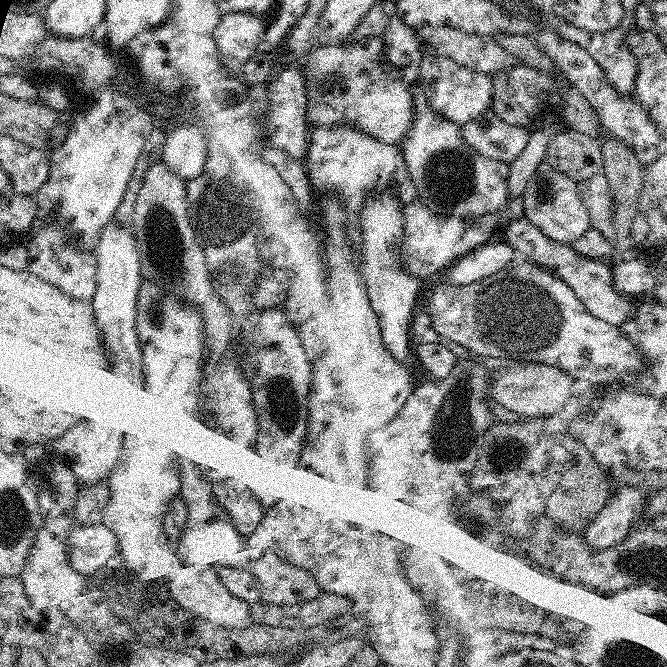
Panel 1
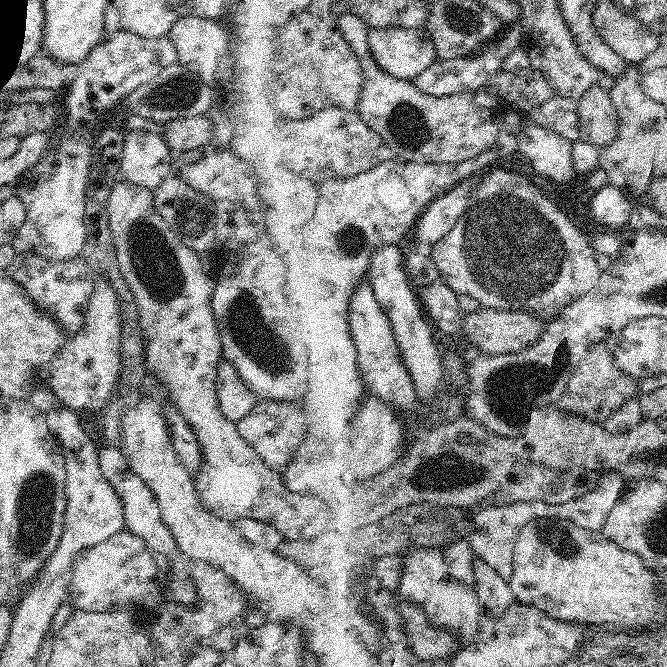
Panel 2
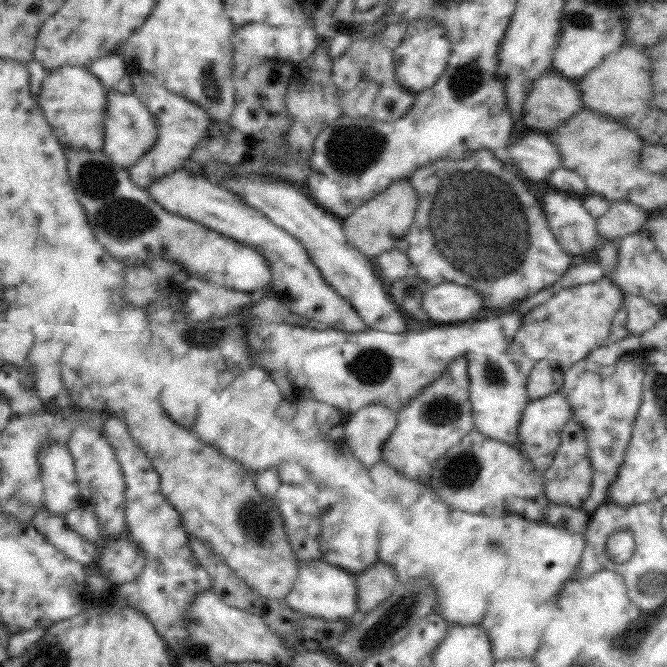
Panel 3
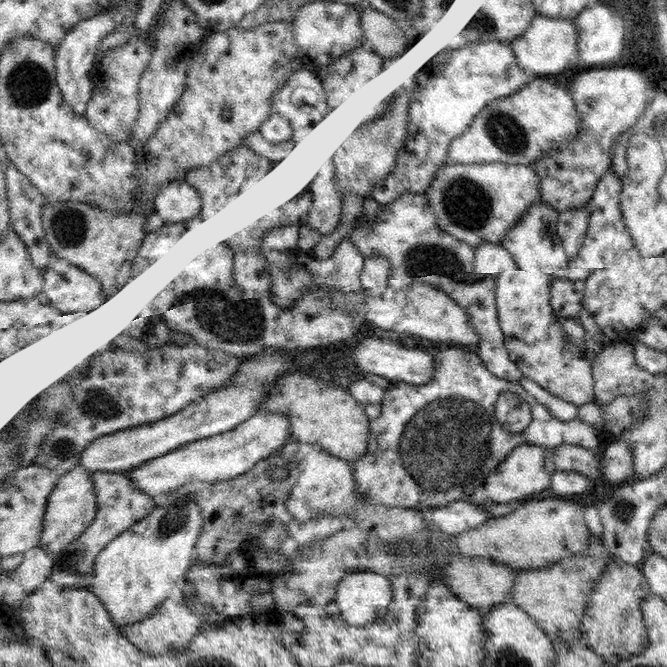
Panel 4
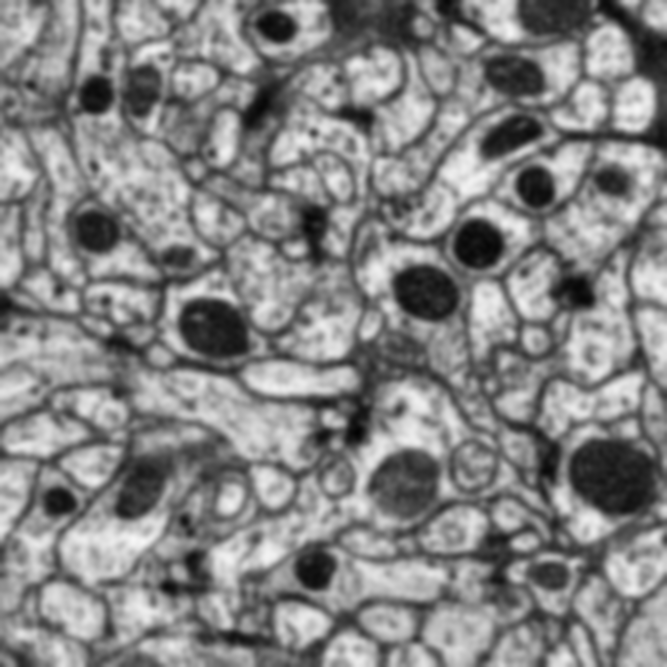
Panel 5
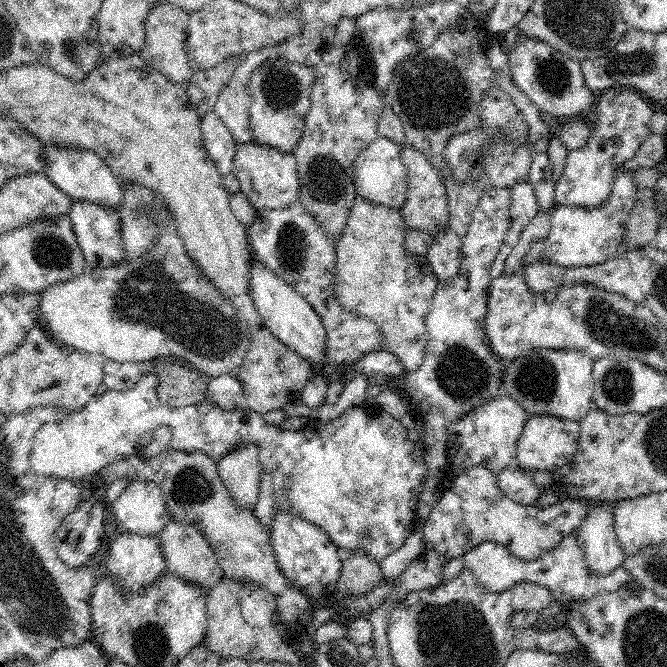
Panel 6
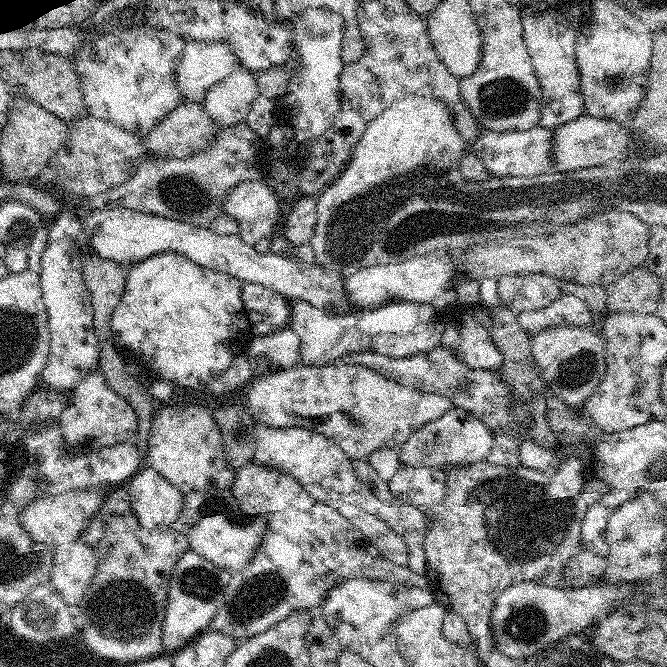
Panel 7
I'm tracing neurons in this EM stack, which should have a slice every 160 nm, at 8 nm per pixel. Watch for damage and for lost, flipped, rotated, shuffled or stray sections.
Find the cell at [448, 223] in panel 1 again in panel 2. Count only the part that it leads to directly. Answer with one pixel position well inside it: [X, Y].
[355, 215]

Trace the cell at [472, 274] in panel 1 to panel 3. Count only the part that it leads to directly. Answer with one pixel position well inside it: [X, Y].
[454, 302]

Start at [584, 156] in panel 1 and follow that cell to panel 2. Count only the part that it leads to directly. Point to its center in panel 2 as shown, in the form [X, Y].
[523, 88]

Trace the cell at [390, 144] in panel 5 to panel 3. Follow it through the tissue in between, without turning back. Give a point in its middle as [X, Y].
[351, 535]

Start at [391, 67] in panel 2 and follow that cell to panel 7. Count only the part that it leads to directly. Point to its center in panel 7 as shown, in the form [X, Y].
[154, 504]

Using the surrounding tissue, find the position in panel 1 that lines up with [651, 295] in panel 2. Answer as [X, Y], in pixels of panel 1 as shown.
[642, 389]

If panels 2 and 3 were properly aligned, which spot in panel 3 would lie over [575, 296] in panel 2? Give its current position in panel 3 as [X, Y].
[459, 147]

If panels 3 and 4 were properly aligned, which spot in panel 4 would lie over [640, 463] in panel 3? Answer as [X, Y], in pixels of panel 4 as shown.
[649, 240]

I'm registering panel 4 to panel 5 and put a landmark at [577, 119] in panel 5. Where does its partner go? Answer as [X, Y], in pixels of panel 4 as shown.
[533, 55]

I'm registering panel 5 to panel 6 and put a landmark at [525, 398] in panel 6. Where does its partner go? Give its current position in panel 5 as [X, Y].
[481, 261]

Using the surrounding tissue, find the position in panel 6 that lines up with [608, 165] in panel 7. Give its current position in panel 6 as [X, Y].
[74, 124]

